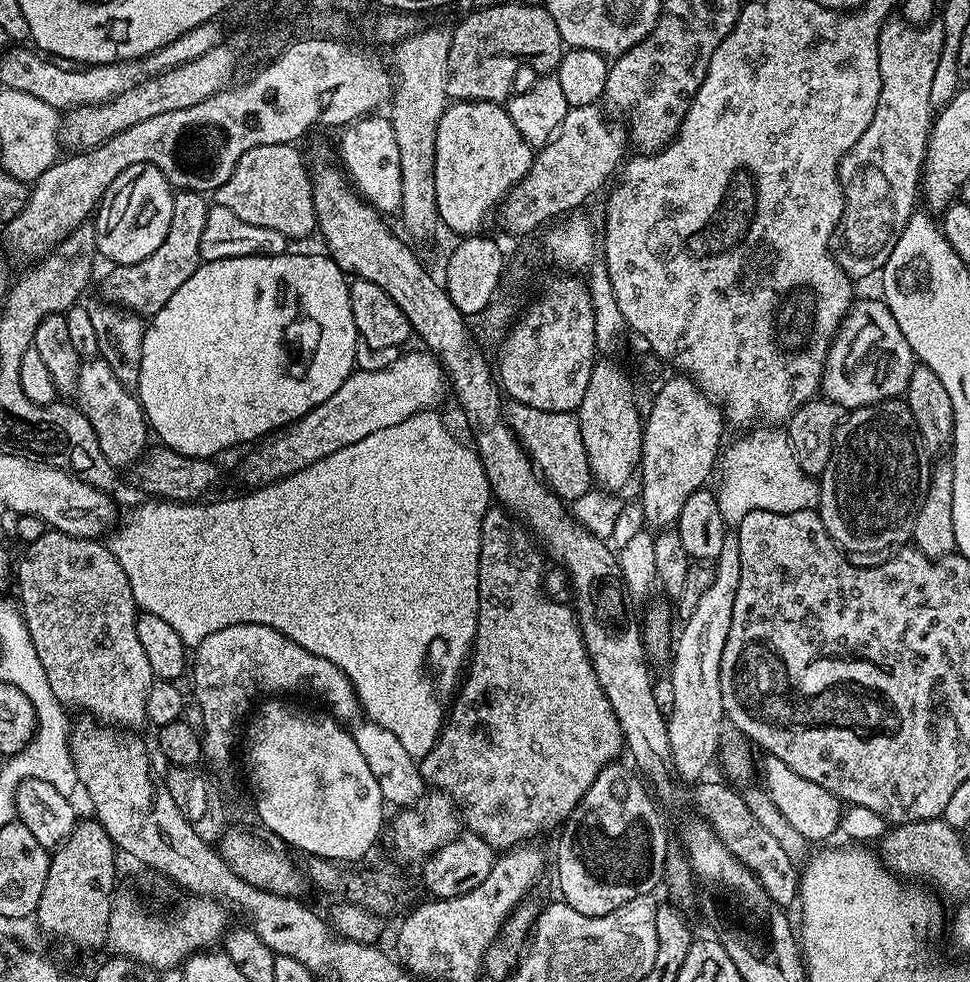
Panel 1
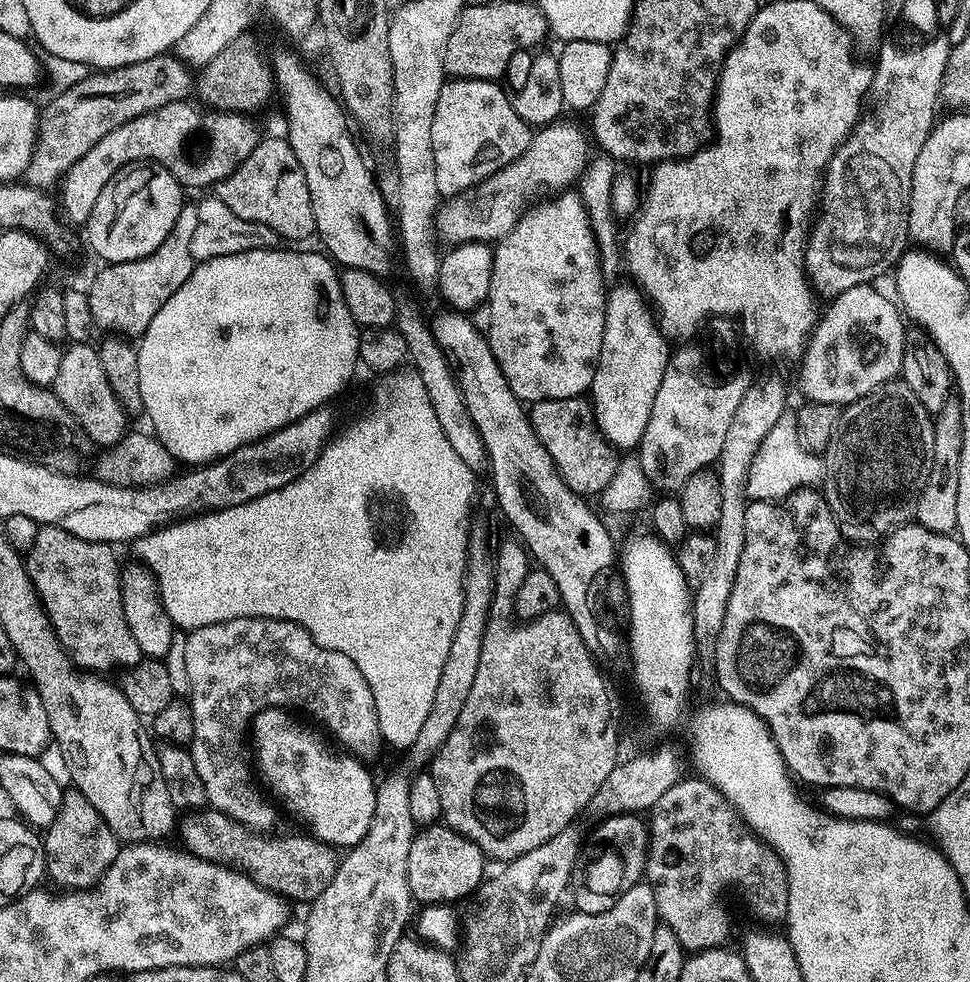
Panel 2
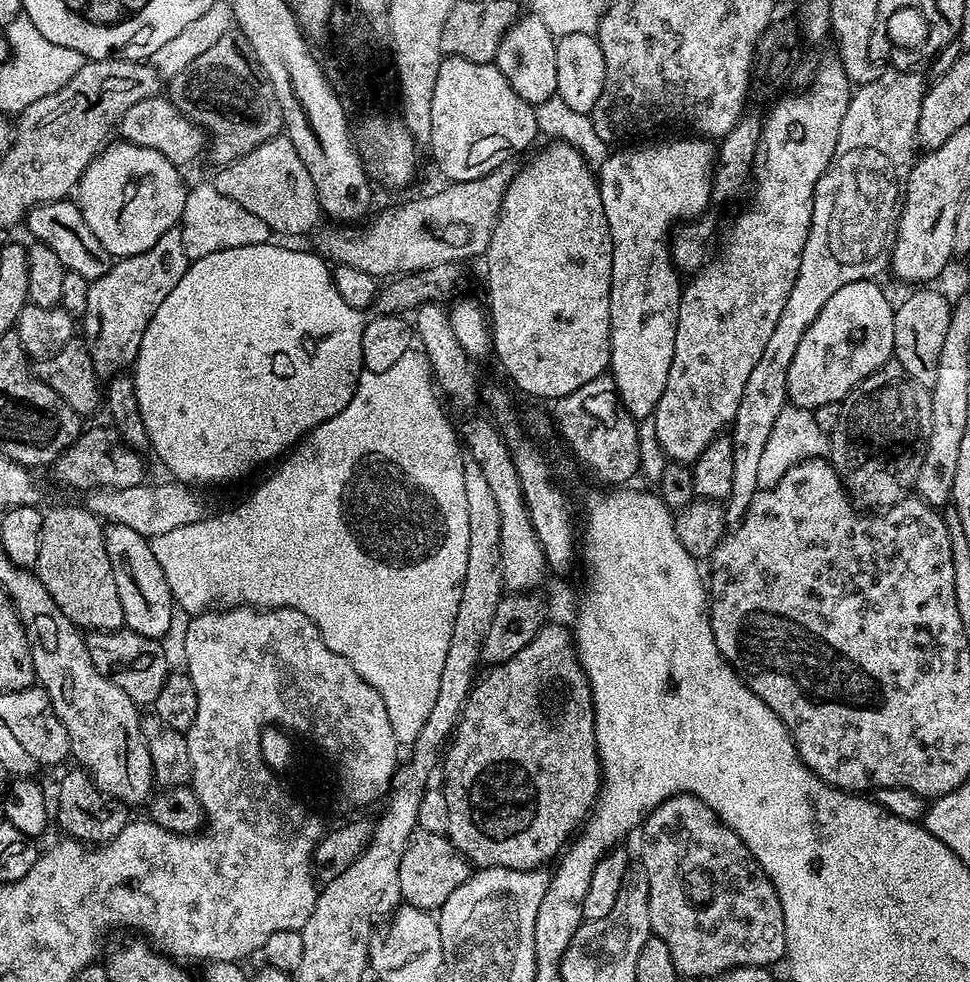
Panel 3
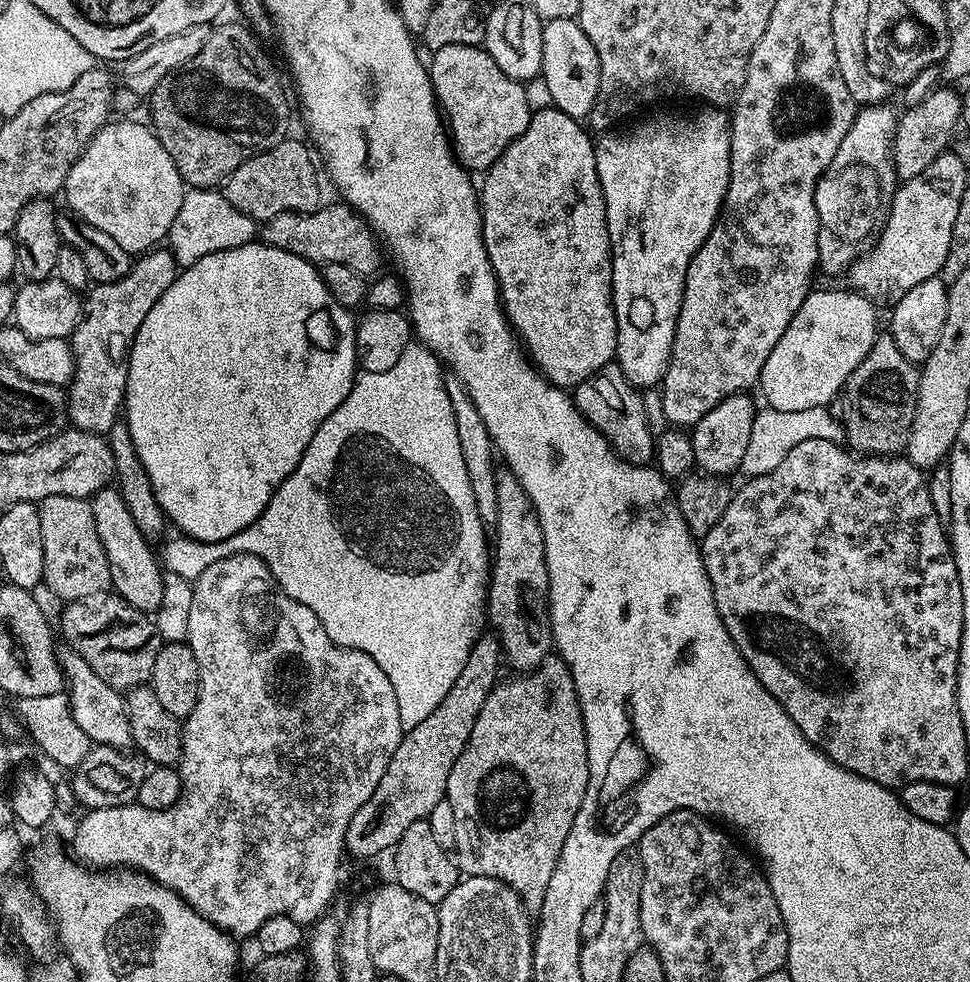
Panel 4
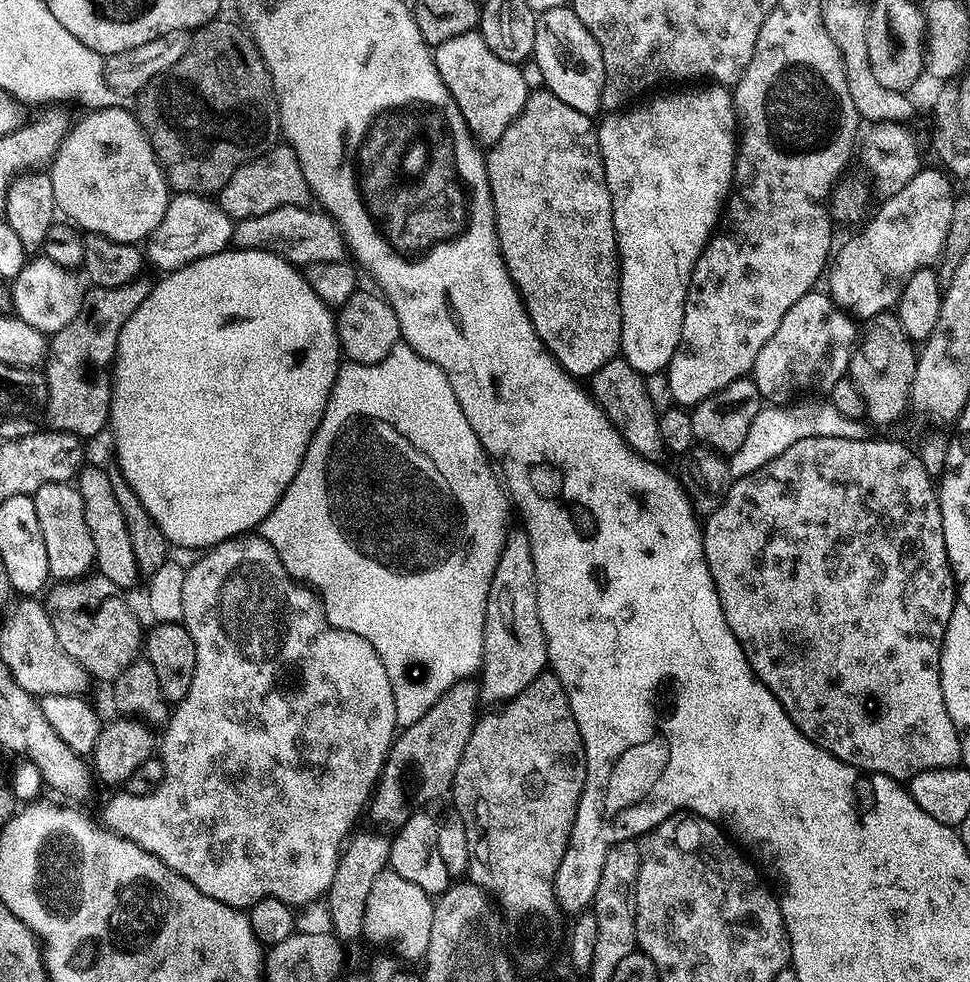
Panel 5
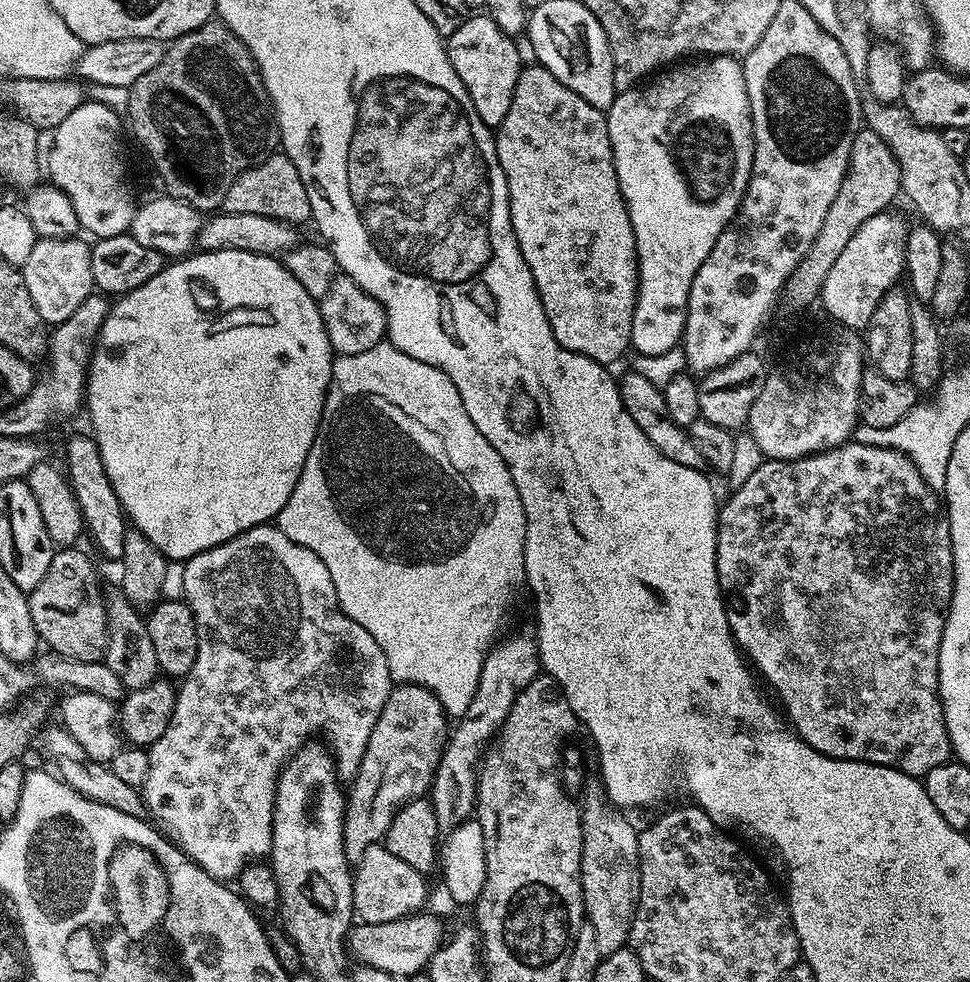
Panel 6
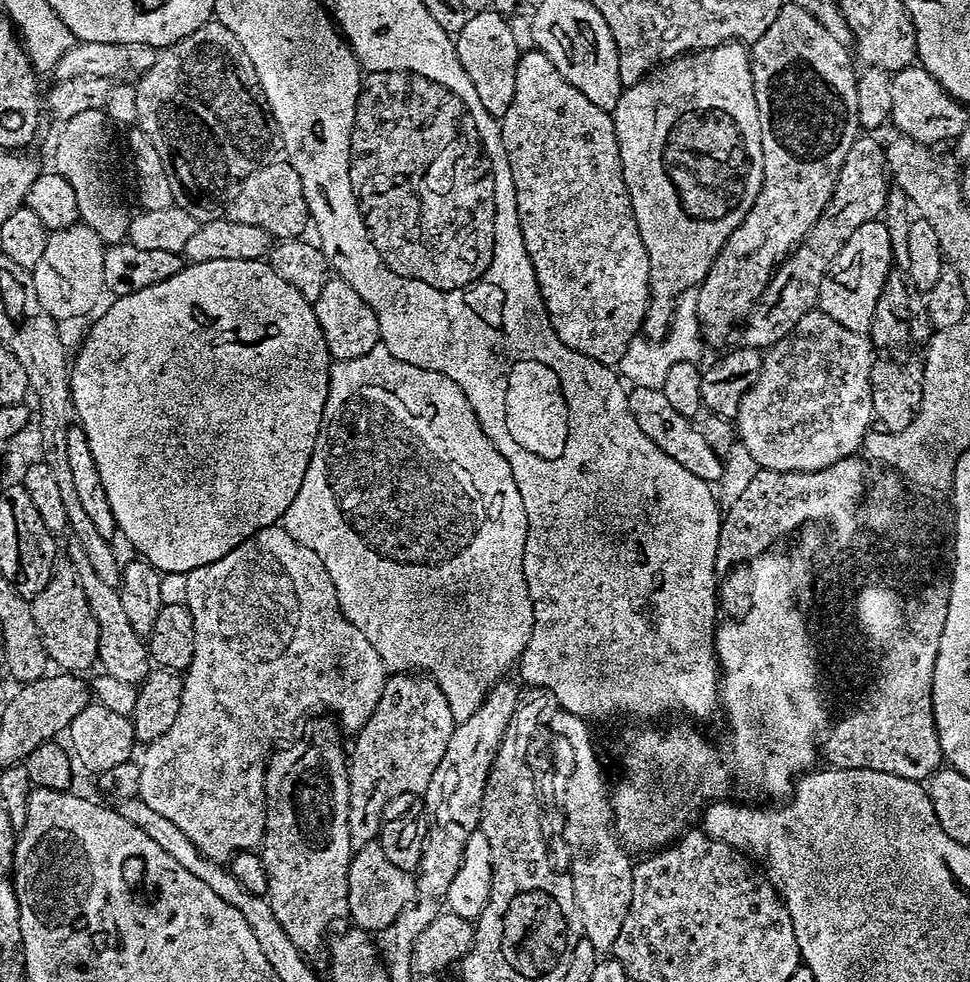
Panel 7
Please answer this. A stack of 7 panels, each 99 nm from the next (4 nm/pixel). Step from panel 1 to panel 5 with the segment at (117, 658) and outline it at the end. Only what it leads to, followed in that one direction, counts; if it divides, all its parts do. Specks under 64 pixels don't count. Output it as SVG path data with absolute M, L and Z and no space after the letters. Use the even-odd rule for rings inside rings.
M46 482L33 492L34 511L38 514L38 526L42 526L42 542L46 542L48 575L53 581L77 580L93 571L96 554L94 539L86 526L82 494L77 485L69 482Z

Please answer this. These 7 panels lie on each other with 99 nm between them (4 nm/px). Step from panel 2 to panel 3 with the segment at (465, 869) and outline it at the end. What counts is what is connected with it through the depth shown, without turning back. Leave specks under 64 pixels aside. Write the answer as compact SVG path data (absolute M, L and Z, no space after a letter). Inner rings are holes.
M419 826L410 834L398 870L403 903L425 910L439 910L446 898L450 898L450 894L454 894L454 890L458 890L469 875L469 860L452 845L447 835L430 834L430 830L422 830Z

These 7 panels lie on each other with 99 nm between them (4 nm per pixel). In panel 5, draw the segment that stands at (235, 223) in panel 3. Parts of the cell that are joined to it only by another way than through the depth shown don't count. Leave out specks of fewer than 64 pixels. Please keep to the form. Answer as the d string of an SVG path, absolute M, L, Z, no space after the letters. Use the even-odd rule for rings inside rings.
M185 192L173 195L166 206L166 214L162 214L162 222L158 222L156 229L148 235L147 263L167 274L203 256L223 252L231 245L233 227L233 220L215 199Z

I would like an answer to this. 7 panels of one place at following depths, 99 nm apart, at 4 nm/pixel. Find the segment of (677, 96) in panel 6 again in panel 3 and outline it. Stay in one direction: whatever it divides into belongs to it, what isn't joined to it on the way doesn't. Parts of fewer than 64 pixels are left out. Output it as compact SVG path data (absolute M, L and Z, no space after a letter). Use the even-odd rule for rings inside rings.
M688 139L692 140L668 140L665 144L648 144L645 148L632 148L629 152L613 151L606 158L605 164L598 169L600 197L612 235L612 285L610 286L610 334L608 335L610 338L610 375L616 384L616 392L620 396L621 404L634 418L641 418L640 416L648 418L656 411L658 398L662 398L662 390L666 390L666 378L670 378L670 362L674 358L674 334L676 333L676 315L680 309L682 280L679 280L681 277L670 255L670 233L677 222L692 222L703 217L707 213L704 211L707 210L708 203L714 200L714 165L718 159L717 149L711 139Z

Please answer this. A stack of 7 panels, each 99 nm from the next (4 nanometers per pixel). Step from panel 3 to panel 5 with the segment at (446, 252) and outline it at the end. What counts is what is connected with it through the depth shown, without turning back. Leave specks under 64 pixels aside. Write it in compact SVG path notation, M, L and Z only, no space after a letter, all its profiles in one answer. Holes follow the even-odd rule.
M282 206L270 214L235 221L231 247L236 250L258 250L282 258L288 264L307 266L318 262L338 262L345 259L346 245L340 227L323 210L311 212L311 207Z

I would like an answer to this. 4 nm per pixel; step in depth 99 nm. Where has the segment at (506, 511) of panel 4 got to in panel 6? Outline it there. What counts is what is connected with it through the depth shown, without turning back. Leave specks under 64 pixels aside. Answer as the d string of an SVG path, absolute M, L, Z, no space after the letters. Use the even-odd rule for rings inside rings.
M531 635L512 636L509 640L501 639L489 652L482 666L482 674L478 678L478 690L474 690L474 698L466 710L466 714L455 721L450 735L440 754L440 765L436 768L436 777L432 780L430 789L430 803L441 833L453 832L459 824L464 823L476 811L476 778L481 759L500 730L500 725L510 714L516 696L531 680L538 676L538 657L536 655L536 642Z

